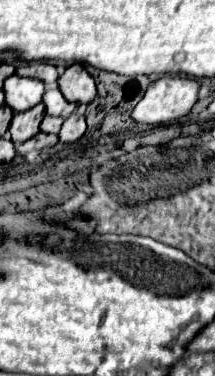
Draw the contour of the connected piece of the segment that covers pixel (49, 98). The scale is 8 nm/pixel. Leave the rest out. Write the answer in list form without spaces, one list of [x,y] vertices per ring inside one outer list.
[[[58,88],[48,90],[44,94],[44,100],[42,102],[46,104],[46,112],[50,116],[62,116],[62,118],[68,118],[76,110],[76,106],[78,106],[76,102],[68,102]]]

